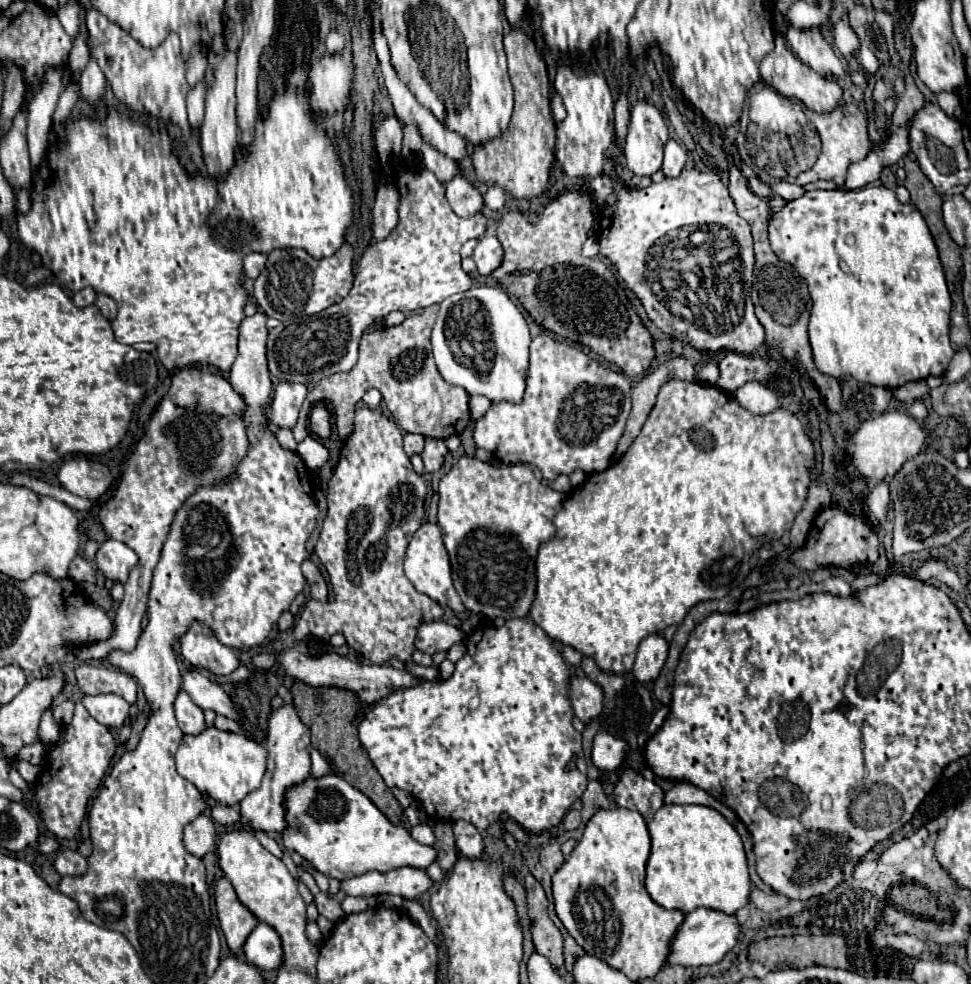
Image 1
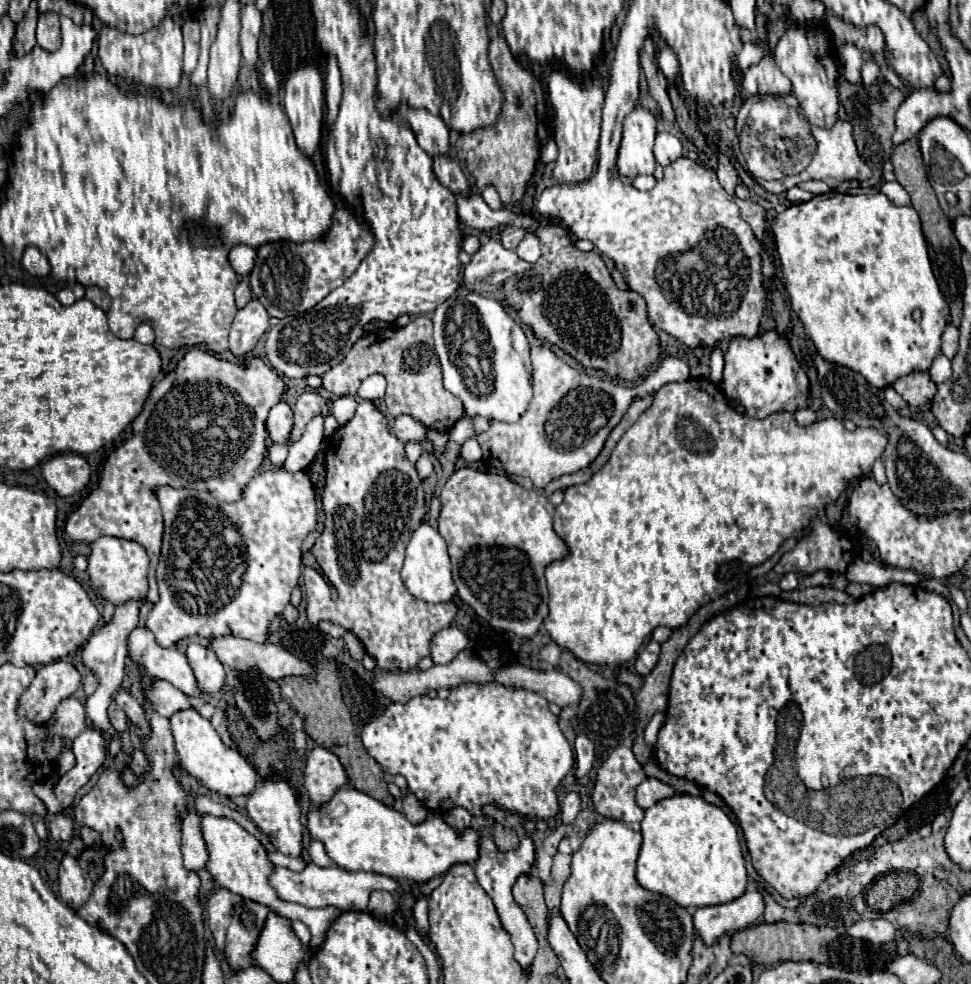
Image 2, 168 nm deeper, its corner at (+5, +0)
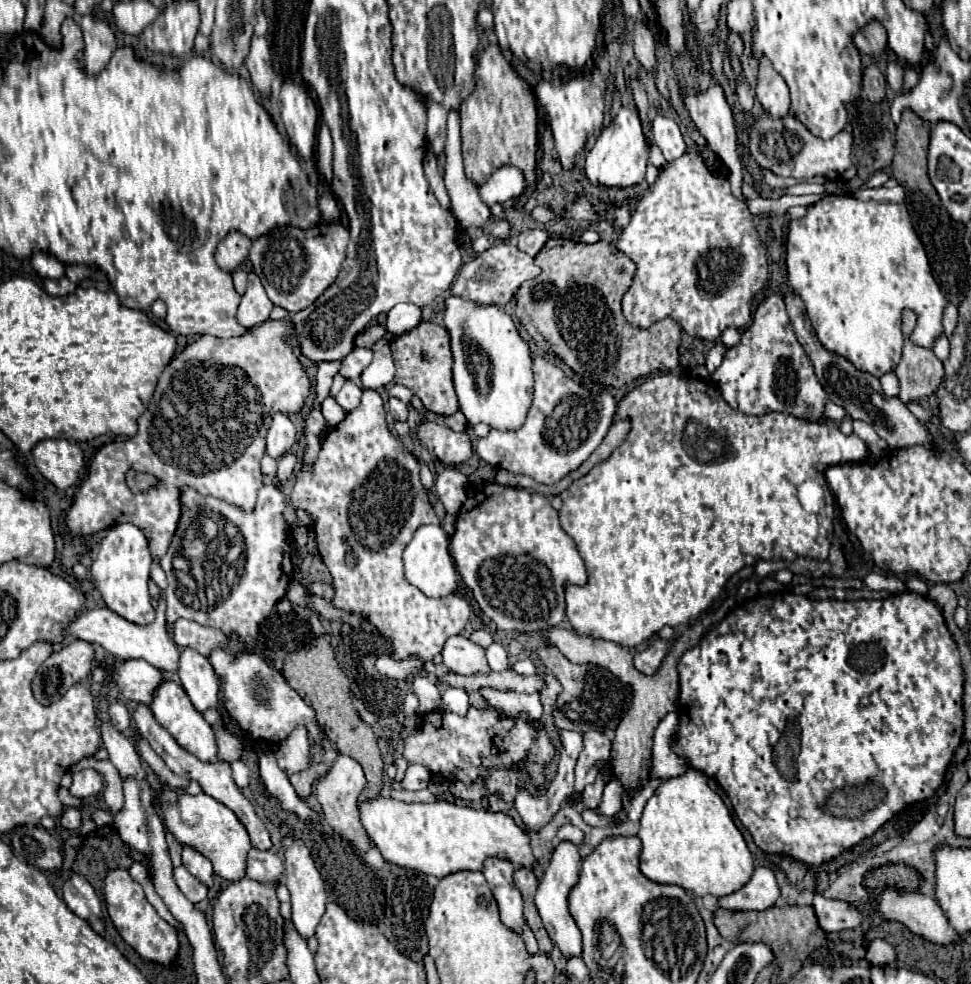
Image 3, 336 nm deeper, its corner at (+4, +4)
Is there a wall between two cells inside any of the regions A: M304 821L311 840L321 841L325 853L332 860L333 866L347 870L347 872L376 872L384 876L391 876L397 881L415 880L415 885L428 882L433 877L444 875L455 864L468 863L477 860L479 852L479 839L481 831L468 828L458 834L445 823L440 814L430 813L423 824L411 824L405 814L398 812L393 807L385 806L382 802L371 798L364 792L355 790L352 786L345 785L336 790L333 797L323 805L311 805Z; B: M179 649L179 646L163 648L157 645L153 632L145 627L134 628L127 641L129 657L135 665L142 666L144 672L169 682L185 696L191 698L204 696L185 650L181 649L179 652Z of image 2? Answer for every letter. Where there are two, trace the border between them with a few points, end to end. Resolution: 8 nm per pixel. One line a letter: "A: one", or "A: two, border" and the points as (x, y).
A: one
B: one

